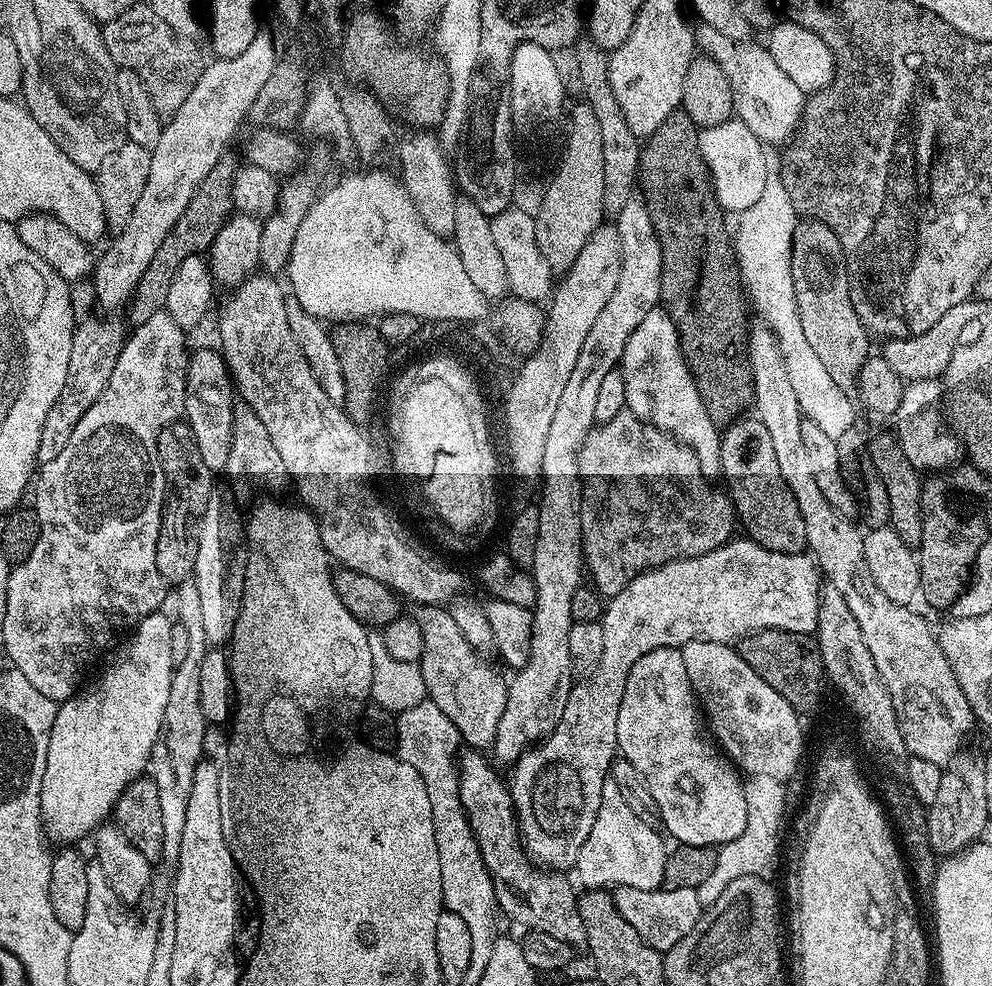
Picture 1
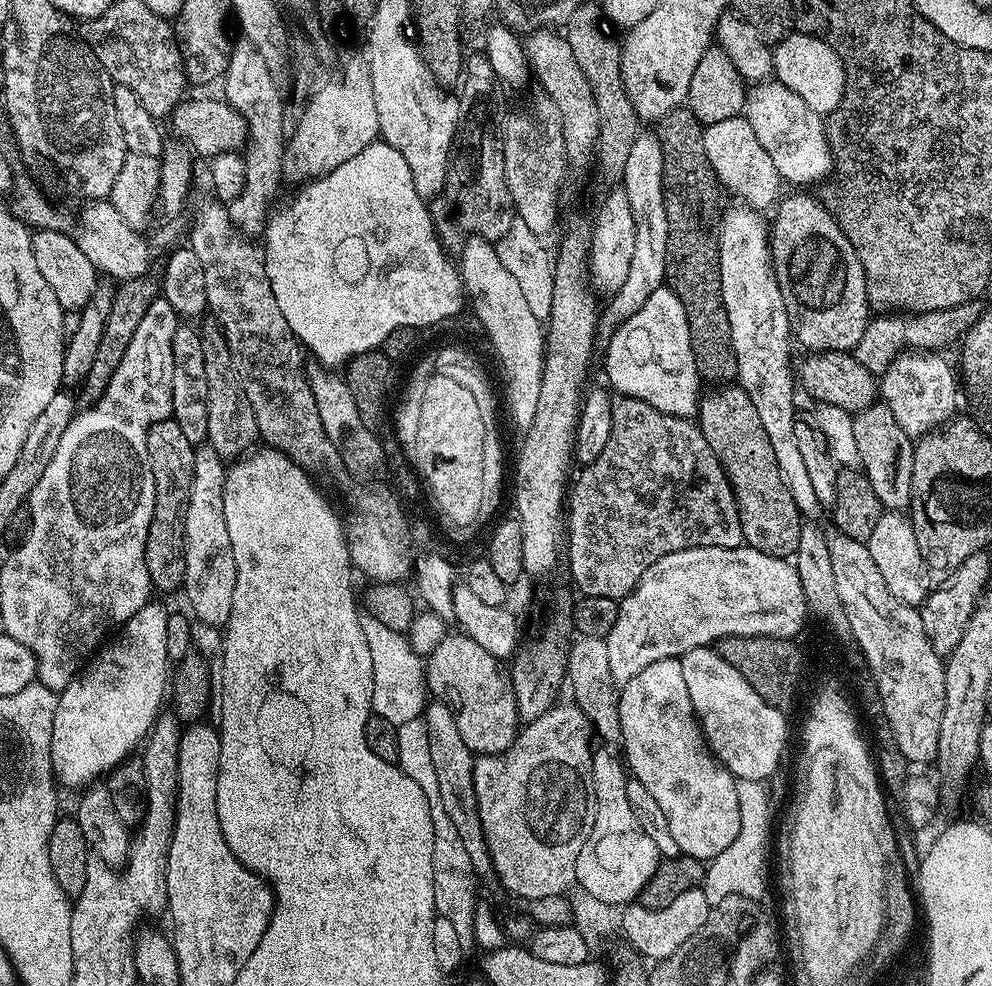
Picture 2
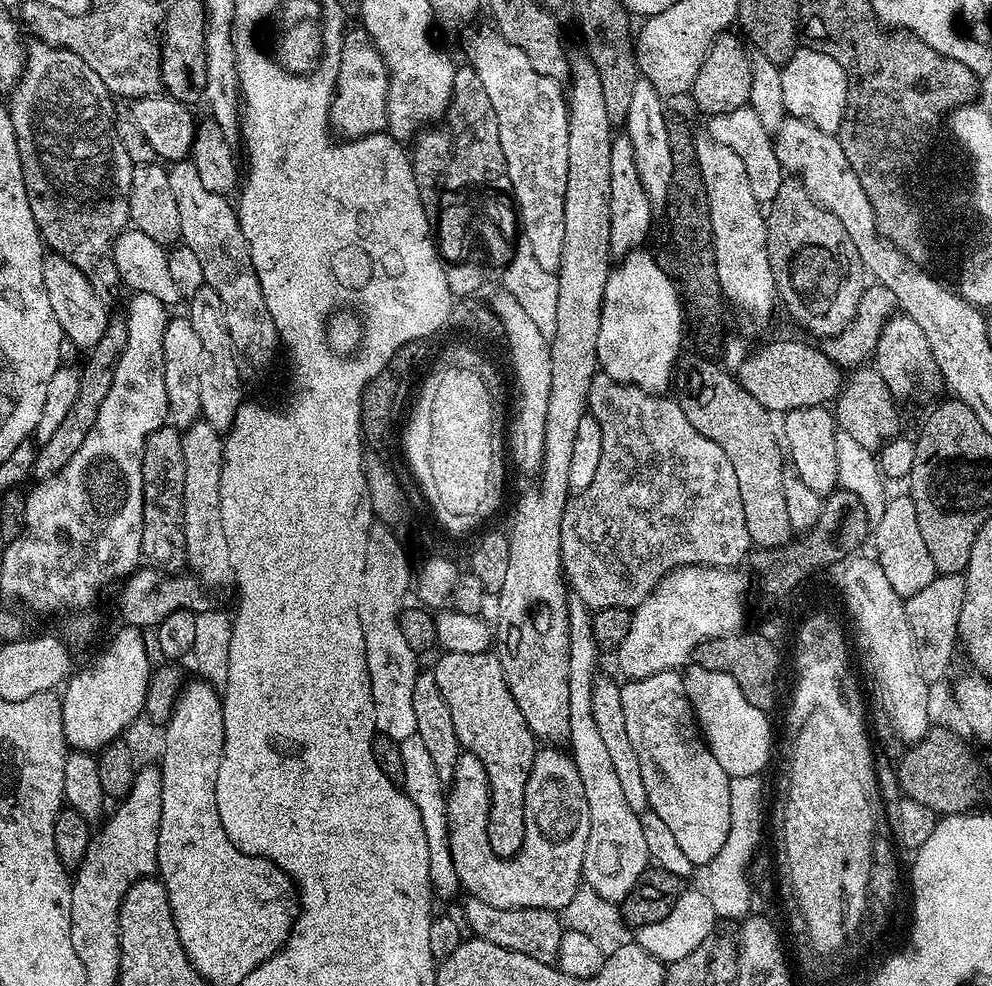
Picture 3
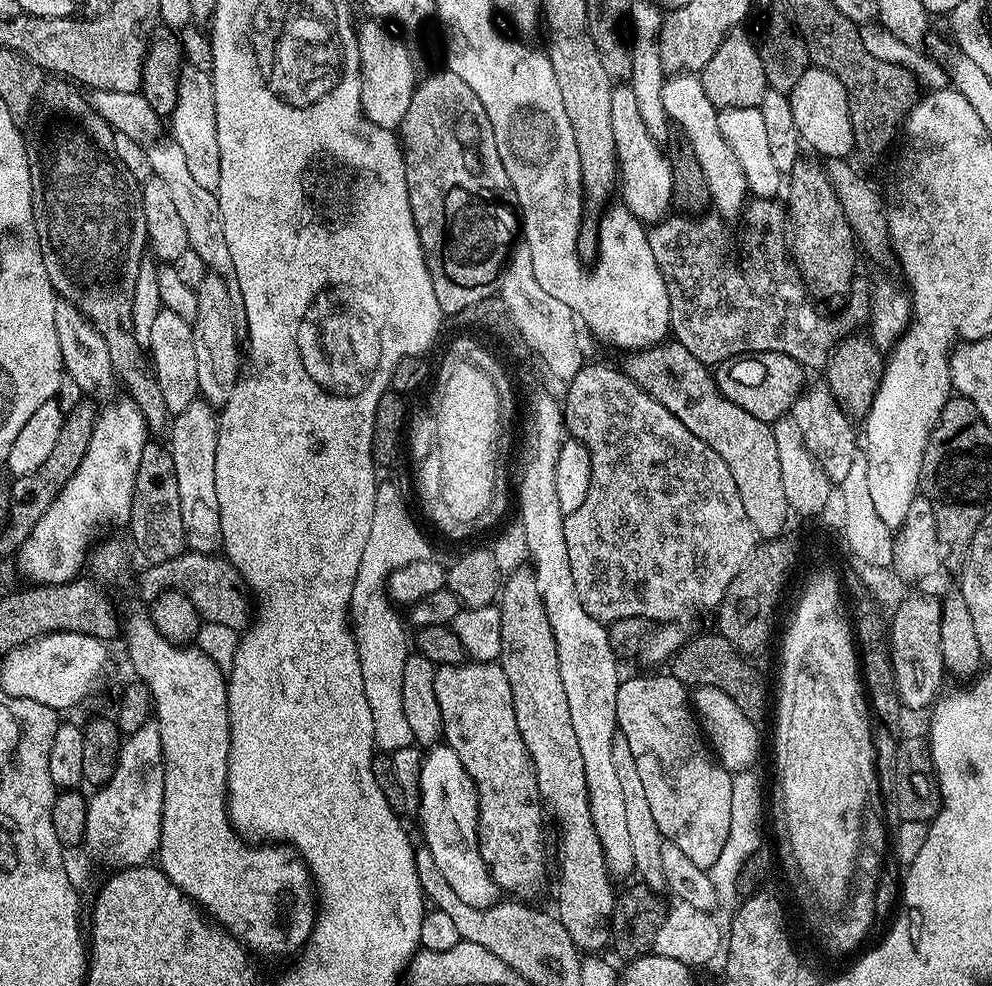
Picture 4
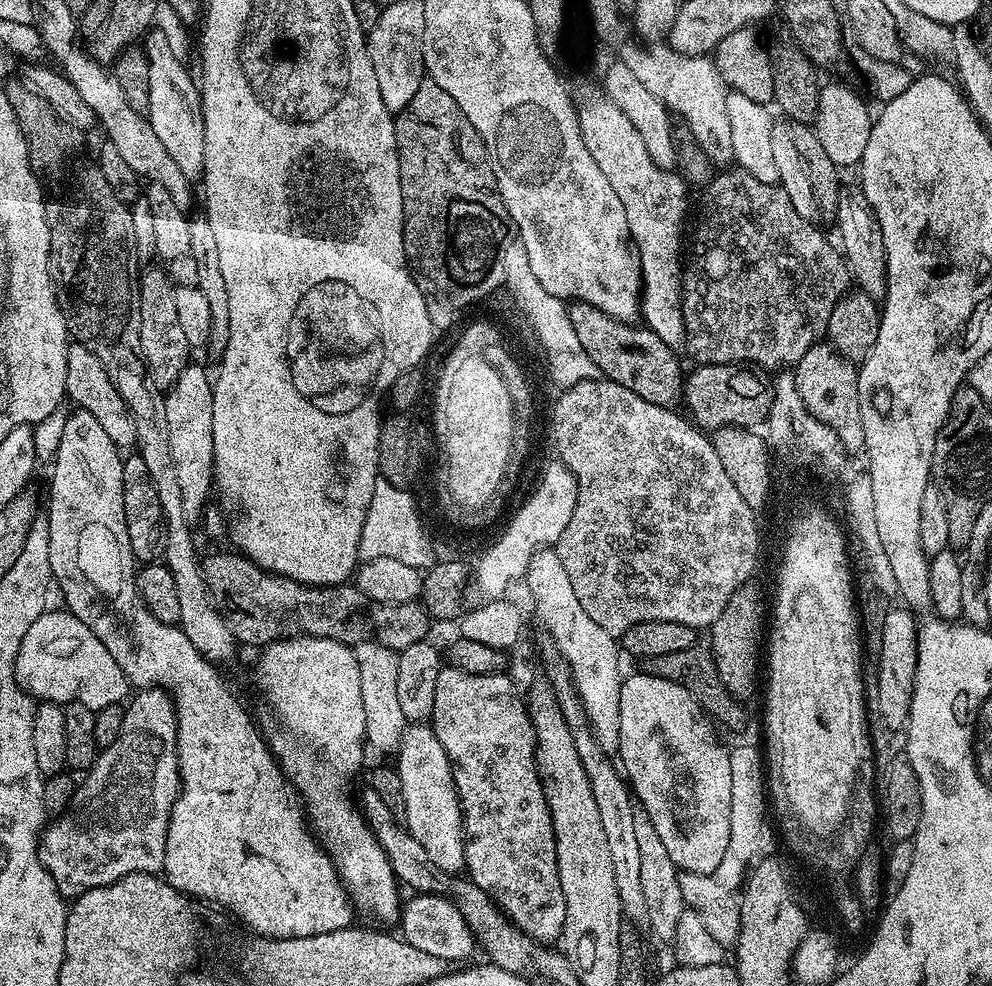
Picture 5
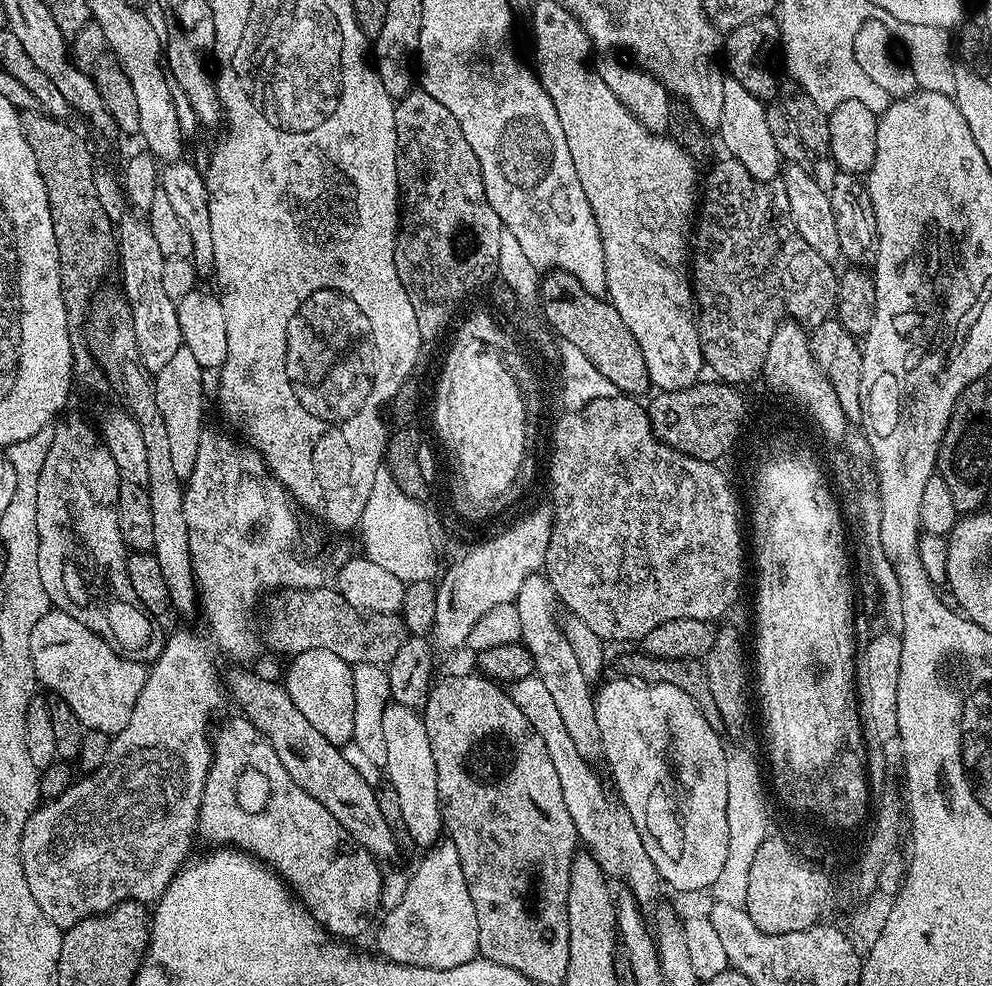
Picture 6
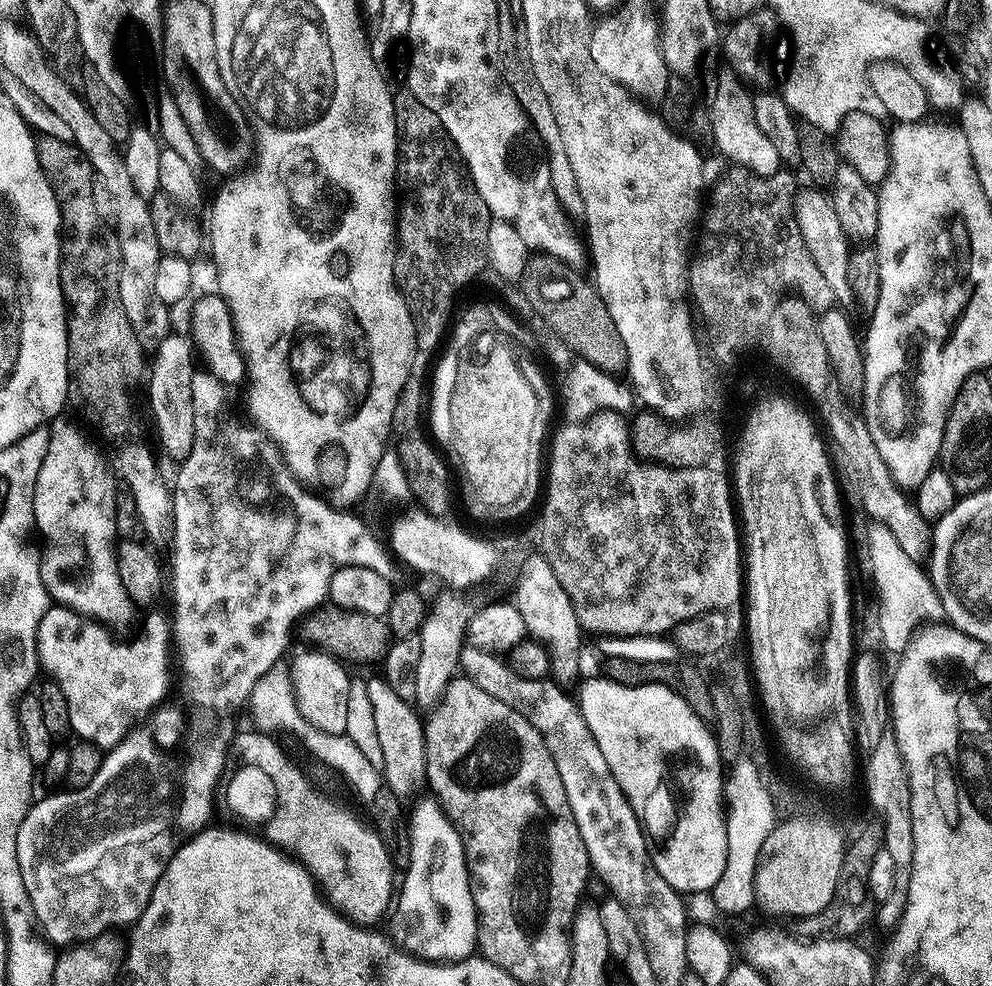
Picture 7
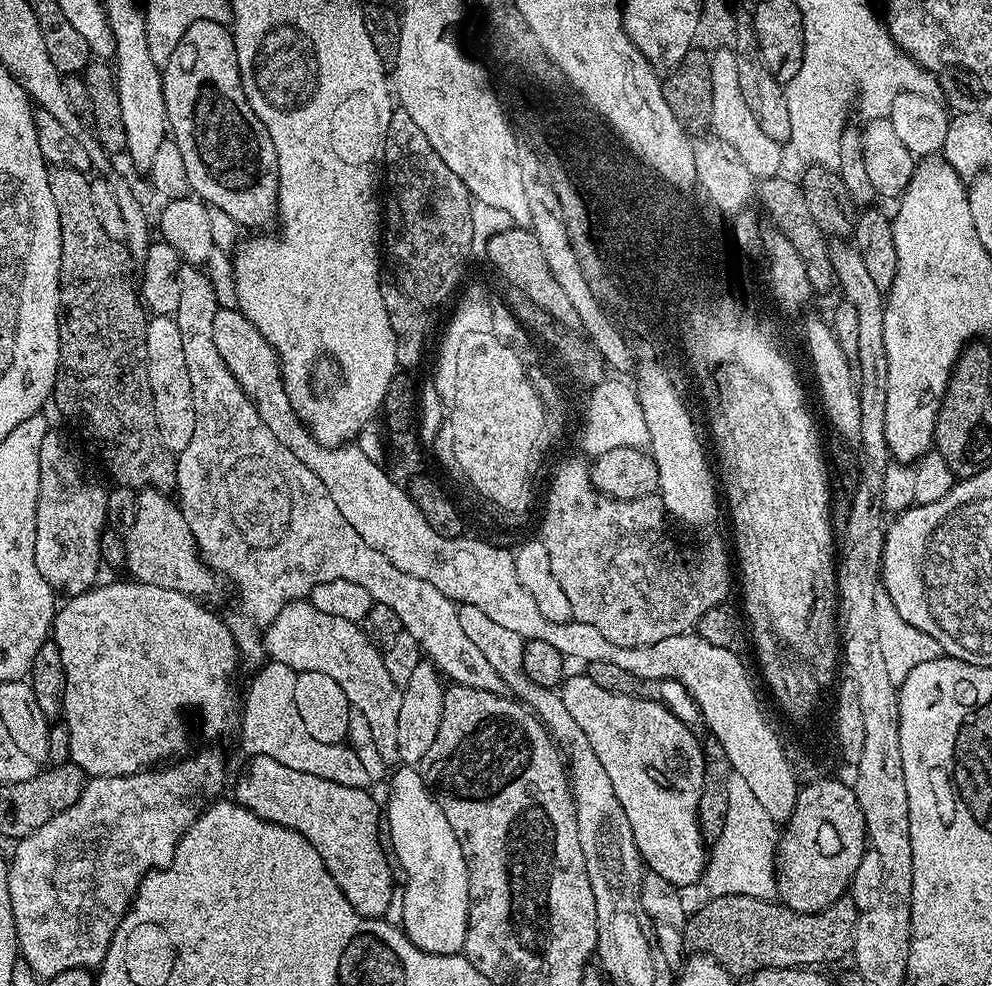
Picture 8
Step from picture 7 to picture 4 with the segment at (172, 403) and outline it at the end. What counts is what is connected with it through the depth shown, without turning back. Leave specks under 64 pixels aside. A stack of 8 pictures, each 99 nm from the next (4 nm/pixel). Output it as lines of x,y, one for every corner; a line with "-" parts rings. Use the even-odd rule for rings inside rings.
198,398
186,406
186,410
175,413
170,420
172,437
166,440
166,447
172,454
174,474
178,478
178,502
182,502
182,530
184,531
185,545
193,552
221,551
220,543
220,515
218,514
218,489
214,487
214,454
218,450
218,419
217,409

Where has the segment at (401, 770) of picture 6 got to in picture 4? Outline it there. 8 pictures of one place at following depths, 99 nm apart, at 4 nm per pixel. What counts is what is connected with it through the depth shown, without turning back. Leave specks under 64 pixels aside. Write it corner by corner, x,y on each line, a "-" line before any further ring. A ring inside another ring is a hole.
443,742
429,747
423,753
420,761
420,828
424,831
423,847
430,850
430,855
434,858
434,863
438,866
438,871
446,878
446,883
462,898
462,902
469,903
475,908
489,908
501,899
502,893
499,886
494,882
486,862
480,857
480,847
478,846
478,794
470,774
466,772
466,766
462,766
462,758
454,754
454,750

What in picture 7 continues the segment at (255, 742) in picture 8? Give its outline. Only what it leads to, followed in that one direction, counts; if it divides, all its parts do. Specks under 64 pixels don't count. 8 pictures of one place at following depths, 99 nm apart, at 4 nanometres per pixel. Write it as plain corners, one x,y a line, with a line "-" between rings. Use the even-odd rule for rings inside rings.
277,666
271,668
258,682
252,691
252,697
248,700
247,707
252,708
252,720
255,731
265,734
280,734
276,732
297,732
304,748
320,764
333,768
346,783
360,791
364,802
370,802
374,794
378,794
382,787
381,769
375,768
367,758
362,755
362,750
350,742
348,736
328,736
318,731
312,725
306,723
296,705
296,695
292,689
292,674
287,667

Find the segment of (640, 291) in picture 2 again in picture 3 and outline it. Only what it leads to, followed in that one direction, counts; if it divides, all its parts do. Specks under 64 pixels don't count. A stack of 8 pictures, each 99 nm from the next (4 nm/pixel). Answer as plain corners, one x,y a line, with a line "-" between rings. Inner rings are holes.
637,79
634,95
630,101
630,110
626,121
626,135
634,150
634,166
638,166
638,178
650,198
653,209
660,210
667,205
668,187
674,174
674,158
670,150
670,134
666,134
666,122
669,117
664,113
665,101
650,86
646,79

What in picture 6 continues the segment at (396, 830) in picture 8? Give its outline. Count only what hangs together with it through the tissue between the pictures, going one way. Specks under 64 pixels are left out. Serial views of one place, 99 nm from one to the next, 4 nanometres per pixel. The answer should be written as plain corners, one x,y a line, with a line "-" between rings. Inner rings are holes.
440,842
423,853
420,865
412,872
400,901
383,913
384,921
375,929
375,951
385,960
393,960
395,964
409,964
415,968
453,968
477,959
478,946
478,914
474,910
474,902
470,898
470,890
466,886
466,878
462,874
462,866
458,862
458,850
450,842

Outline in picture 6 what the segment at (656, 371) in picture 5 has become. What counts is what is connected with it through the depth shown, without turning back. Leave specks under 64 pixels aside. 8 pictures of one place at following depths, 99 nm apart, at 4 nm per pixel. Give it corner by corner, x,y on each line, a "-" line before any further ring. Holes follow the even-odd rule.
548,270
543,273
540,281
538,300
539,303
544,303
544,316
548,319
545,320
547,327
556,330
560,340
578,346
578,350
582,350
582,354
586,354
586,358
594,362
594,370
599,370
605,378
610,378
610,382
614,382
617,393
640,398
643,397
644,391
649,391
650,381
646,362
642,358
638,342
634,334
630,334
626,322
622,322
622,314
618,314
618,310
614,310
614,306
604,296
590,294
590,290
586,290
586,286
582,286
582,282
574,278
574,274

